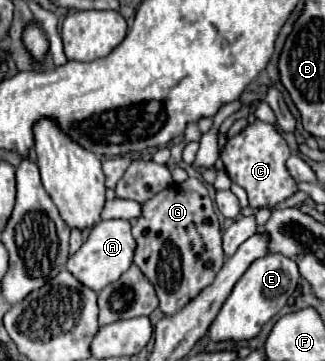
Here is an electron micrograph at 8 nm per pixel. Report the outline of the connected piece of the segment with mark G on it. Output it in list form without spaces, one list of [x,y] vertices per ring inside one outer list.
[[[189,177],[183,183],[173,183],[143,205],[143,215],[133,225],[137,241],[135,265],[155,285],[159,309],[173,315],[183,309],[193,297],[213,283],[225,263],[221,249],[221,227],[213,209],[213,201],[201,179]]]

